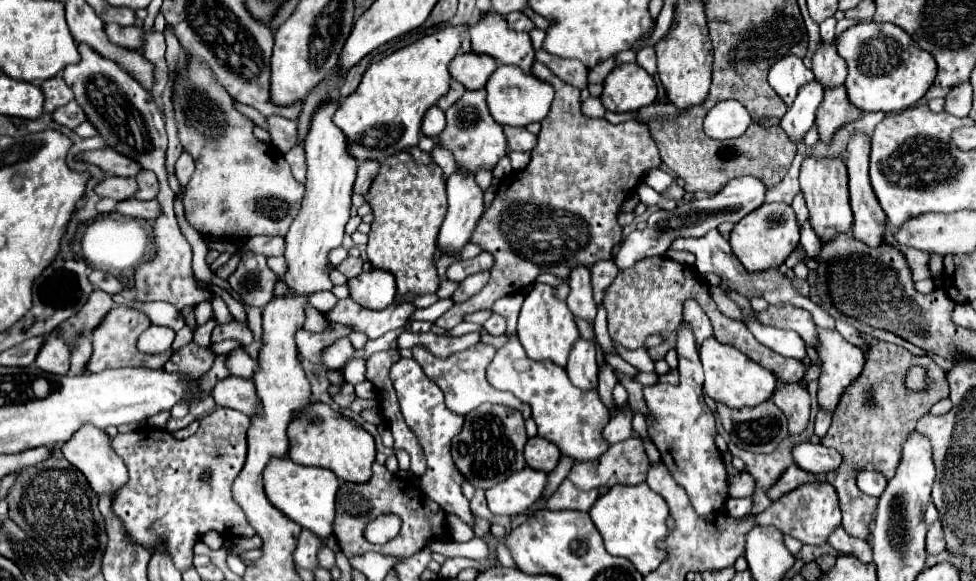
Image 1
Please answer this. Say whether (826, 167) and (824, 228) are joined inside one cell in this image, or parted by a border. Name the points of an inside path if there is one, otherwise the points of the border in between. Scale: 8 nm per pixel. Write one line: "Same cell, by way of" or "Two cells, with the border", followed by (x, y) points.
Same cell, by way of (816, 197)

